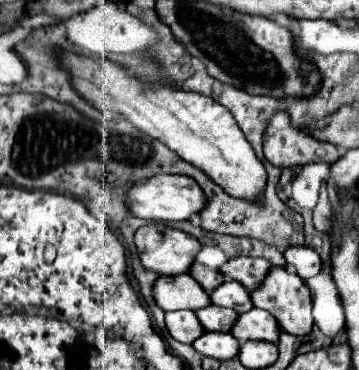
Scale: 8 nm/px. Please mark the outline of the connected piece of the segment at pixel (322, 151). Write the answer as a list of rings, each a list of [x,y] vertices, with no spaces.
[[[278,111],[272,115],[264,135],[264,157],[280,169],[316,161],[334,163],[340,159],[340,151],[336,145],[318,141],[306,131],[292,127],[290,115],[286,111]]]

